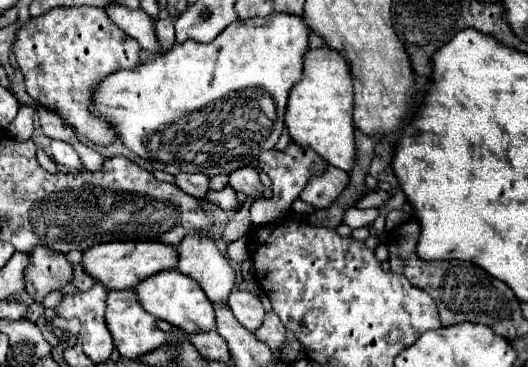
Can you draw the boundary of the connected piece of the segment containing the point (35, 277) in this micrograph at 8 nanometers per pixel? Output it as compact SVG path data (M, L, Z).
M33 248L29 258L29 268L25 268L27 292L35 302L43 302L43 298L51 290L59 290L73 278L71 262L51 248Z

